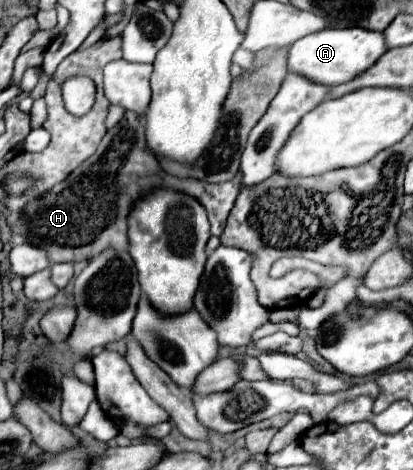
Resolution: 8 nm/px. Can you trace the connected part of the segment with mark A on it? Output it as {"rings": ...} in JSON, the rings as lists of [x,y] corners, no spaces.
{"rings":[[[326,28],[310,36],[300,38],[290,46],[288,52],[288,72],[298,72],[312,82],[322,82],[324,86],[338,86],[350,82],[358,74],[366,72],[384,52],[388,50],[382,32],[354,28]]]}

